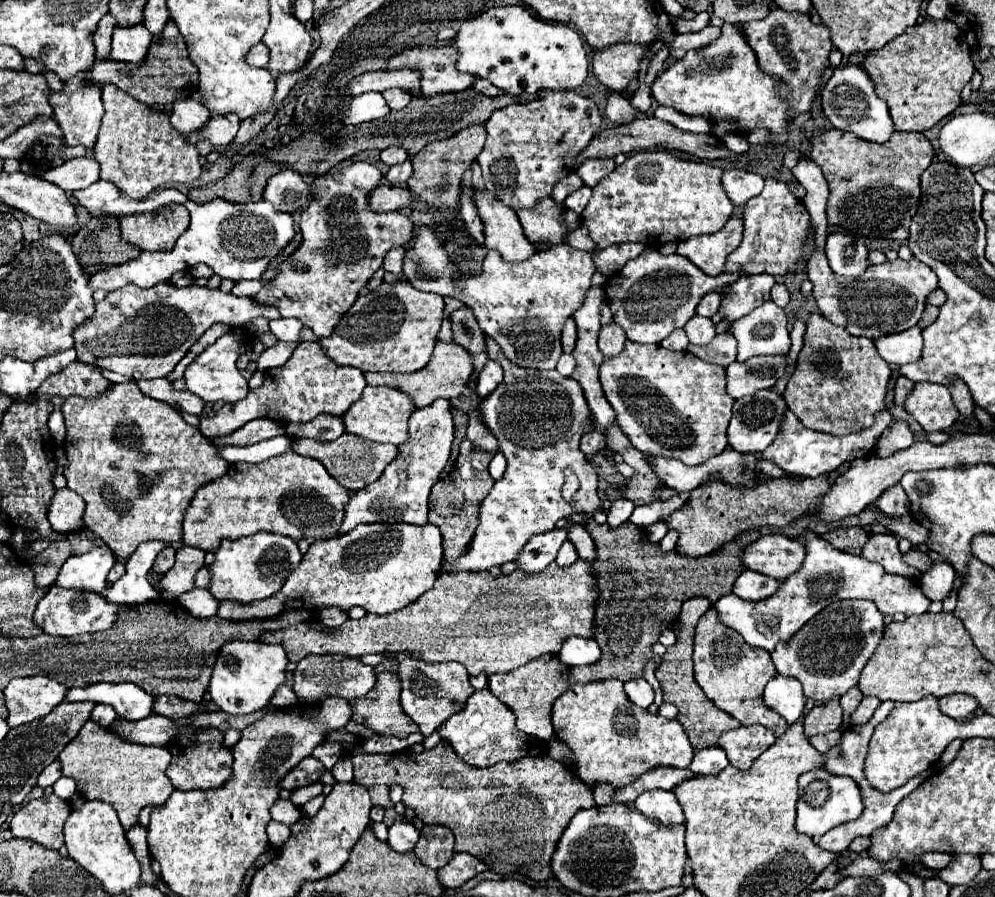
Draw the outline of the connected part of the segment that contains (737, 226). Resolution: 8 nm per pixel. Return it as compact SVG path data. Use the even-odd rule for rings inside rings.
M731 217L725 227L713 235L697 235L679 243L677 253L695 263L703 273L716 277L723 271L727 255L733 253L743 235L743 219Z

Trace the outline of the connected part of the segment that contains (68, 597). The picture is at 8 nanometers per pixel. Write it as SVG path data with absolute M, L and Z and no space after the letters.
M53 585L37 605L35 623L47 635L71 637L71 635L111 629L113 623L117 621L119 611L121 611L121 605L109 603L105 597L99 597L99 593L87 593L83 589L63 589L59 585Z

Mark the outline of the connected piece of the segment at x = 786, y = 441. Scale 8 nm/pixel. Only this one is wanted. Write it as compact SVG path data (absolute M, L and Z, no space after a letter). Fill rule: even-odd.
M787 411L777 439L763 451L761 457L775 461L787 473L819 477L823 473L835 471L845 461L855 461L855 457L859 457L859 449L863 453L863 449L869 447L869 437L867 435L869 435L869 431L851 433L851 435L845 435L845 437L835 437L835 435L827 435L827 433L821 433L821 431L811 431L811 429L805 429L805 425L791 411Z

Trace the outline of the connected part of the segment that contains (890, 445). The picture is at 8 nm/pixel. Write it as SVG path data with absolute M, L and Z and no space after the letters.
M897 419L891 427L887 427L883 431L875 449L877 449L879 457L889 457L901 449L907 449L913 443L915 443L915 437L909 431L909 425L903 419Z

